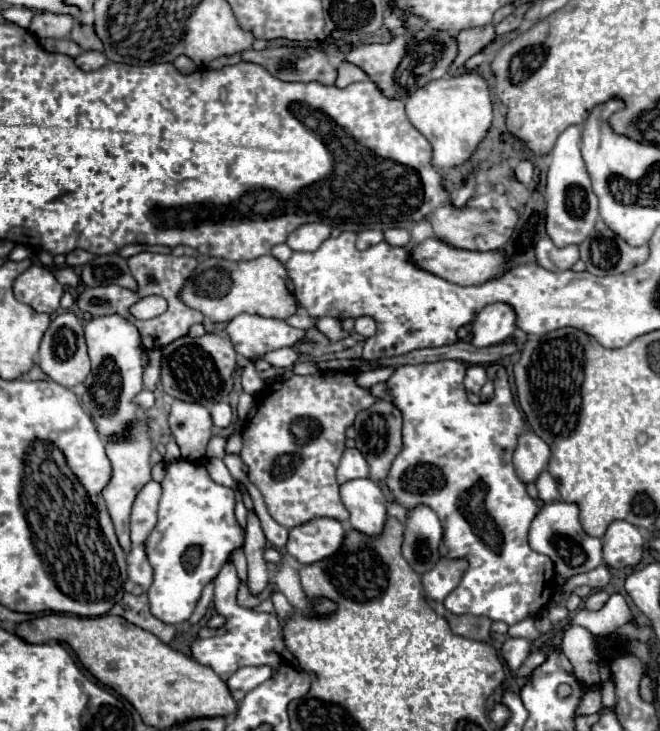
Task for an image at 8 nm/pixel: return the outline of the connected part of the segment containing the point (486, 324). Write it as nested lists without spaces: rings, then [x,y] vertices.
[[[494,303],[484,307],[474,323],[472,323],[472,345],[474,347],[488,347],[492,343],[502,343],[512,337],[514,325],[514,309],[506,303]]]

